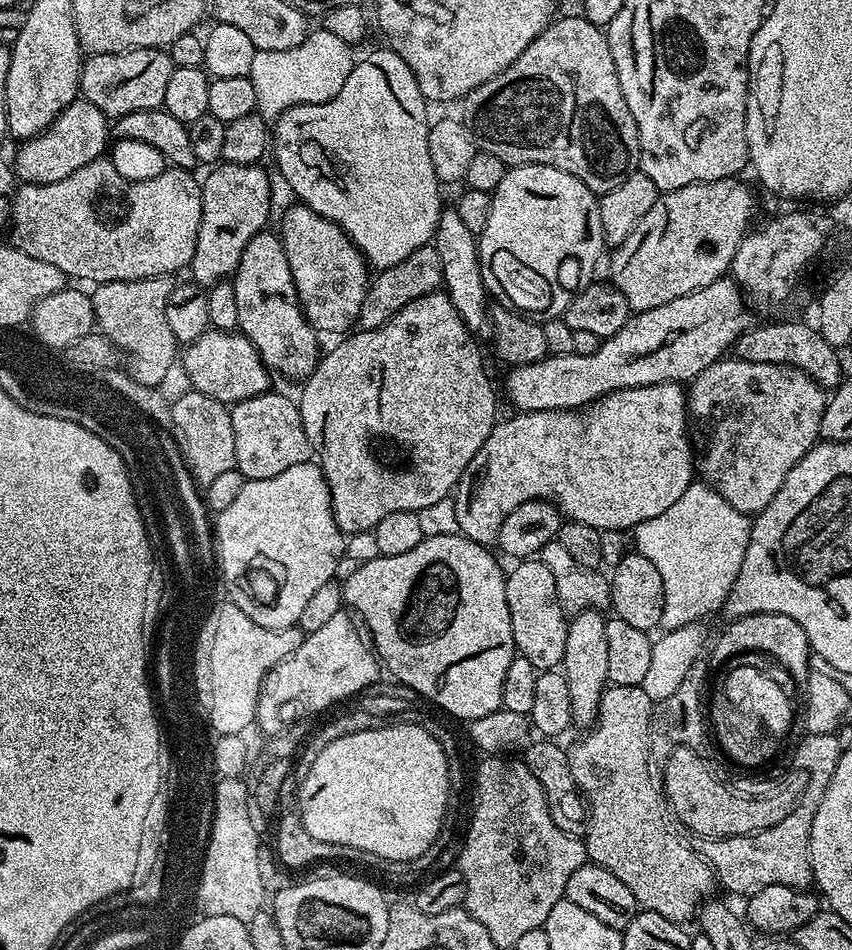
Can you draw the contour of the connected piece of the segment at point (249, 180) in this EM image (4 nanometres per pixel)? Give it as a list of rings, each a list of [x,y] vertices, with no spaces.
[[[223,162],[217,163],[215,167],[211,169],[212,173],[208,177],[203,177],[202,187],[200,193],[202,194],[202,222],[198,226],[198,242],[194,246],[194,258],[190,265],[190,273],[192,272],[191,279],[195,281],[197,285],[200,286],[211,286],[219,283],[220,281],[227,281],[229,277],[235,273],[238,262],[242,258],[242,250],[246,250],[246,242],[250,242],[250,238],[254,238],[254,234],[265,231],[268,218],[273,215],[271,210],[270,202],[270,182],[269,182],[269,173],[267,171],[263,172],[263,167],[260,164],[226,164]]]

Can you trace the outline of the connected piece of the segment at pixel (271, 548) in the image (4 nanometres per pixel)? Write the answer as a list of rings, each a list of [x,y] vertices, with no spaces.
[[[309,462],[290,466],[274,478],[245,480],[238,498],[226,510],[214,516],[214,549],[218,572],[224,575],[228,587],[227,599],[250,614],[258,626],[274,630],[290,628],[300,623],[300,615],[307,600],[337,574],[336,563],[344,548],[345,537],[334,522],[332,498],[319,463]]]

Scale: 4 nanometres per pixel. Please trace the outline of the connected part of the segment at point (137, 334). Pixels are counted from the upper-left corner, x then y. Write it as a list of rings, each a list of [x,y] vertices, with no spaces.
[[[155,276],[141,280],[123,280],[122,282],[106,282],[95,285],[91,289],[92,309],[96,312],[95,327],[98,332],[111,340],[124,354],[136,359],[134,377],[142,386],[157,387],[166,375],[166,370],[177,363],[178,345],[174,333],[166,322],[166,306],[170,302],[170,294],[174,287],[172,276]]]

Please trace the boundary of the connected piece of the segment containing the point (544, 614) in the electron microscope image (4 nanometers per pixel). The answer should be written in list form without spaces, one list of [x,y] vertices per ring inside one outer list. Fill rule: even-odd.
[[[526,558],[519,561],[512,572],[505,577],[506,602],[510,609],[511,629],[514,630],[514,640],[517,653],[530,662],[537,670],[556,670],[563,662],[566,650],[566,638],[569,619],[557,596],[557,587],[554,586],[554,576],[538,558]]]

